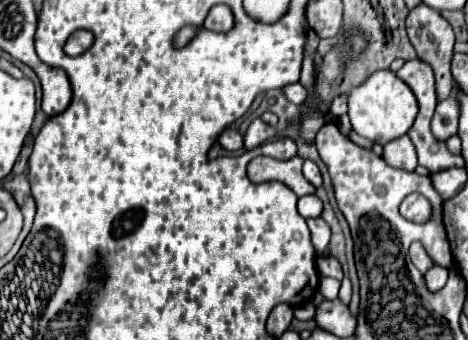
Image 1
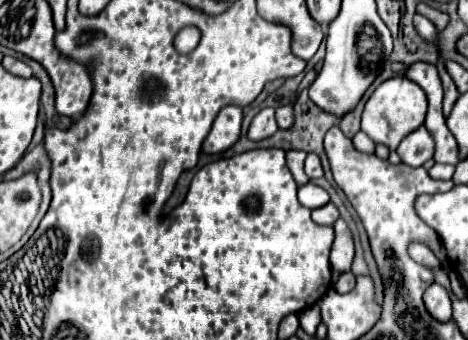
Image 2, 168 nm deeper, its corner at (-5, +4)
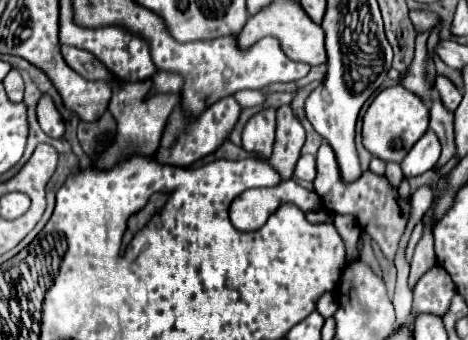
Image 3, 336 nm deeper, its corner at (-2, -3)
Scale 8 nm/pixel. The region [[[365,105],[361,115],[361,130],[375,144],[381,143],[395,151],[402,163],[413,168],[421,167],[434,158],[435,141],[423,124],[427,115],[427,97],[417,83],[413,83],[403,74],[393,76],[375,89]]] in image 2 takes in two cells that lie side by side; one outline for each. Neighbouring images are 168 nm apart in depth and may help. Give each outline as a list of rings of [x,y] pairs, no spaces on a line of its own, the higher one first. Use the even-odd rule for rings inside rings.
[[[403,74],[393,76],[379,85],[365,105],[361,115],[361,130],[375,144],[381,143],[391,151],[395,151],[406,136],[425,123],[428,108],[423,89]]]
[[[424,124],[413,131],[395,149],[402,163],[409,167],[421,167],[434,158],[435,141]]]

